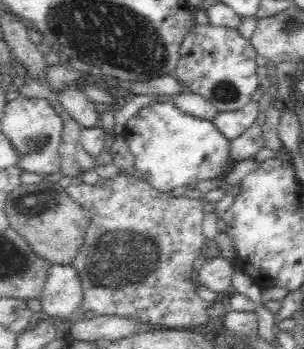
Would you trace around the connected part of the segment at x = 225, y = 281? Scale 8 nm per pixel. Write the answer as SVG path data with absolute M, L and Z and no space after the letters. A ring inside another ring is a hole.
M223 256L206 258L195 275L197 283L217 294L232 289L232 278L232 263Z

